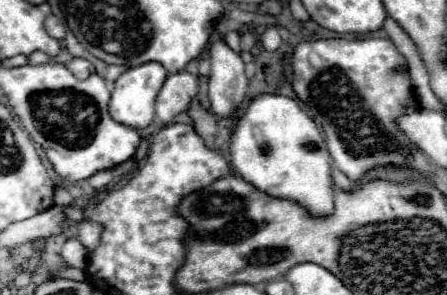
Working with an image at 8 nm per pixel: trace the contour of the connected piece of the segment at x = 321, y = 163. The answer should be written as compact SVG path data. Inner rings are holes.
M283 95L255 97L231 135L233 169L259 191L295 201L311 217L333 213L331 157L317 123L299 107L297 101Z

